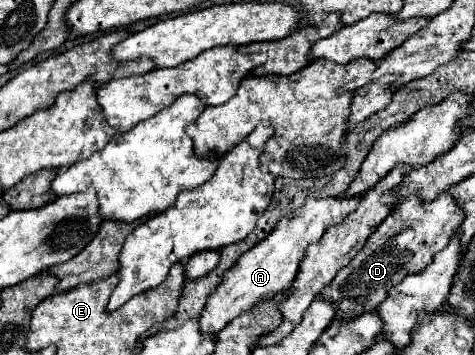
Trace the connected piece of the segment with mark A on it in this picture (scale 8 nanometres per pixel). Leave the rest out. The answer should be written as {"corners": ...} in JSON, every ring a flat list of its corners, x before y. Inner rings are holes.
{"corners":[[363,194,351,198,307,198,301,208,295,208,285,218,281,218,281,222,277,222,277,226,267,238,257,242,257,246,247,250,243,258,227,270,221,286,209,296,205,310,201,312,201,330,219,332,227,322,231,322,243,312,249,312,251,306,255,306,257,302,273,298,279,290,289,288,307,254,307,246,319,242,327,226,339,224,361,204,361,200]]}

